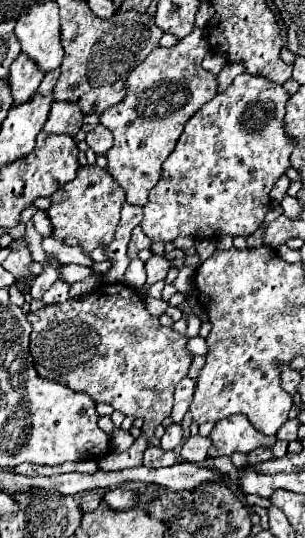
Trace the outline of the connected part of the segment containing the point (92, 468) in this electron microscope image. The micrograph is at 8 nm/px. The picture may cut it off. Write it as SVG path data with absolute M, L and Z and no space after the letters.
M77 461L77 463L75 463L75 467L73 467L73 465L57 467L57 473L65 473L65 471L79 471L79 473L95 473L95 471L97 471L97 463L95 463L95 461Z

